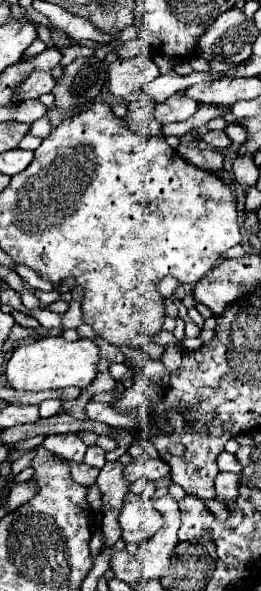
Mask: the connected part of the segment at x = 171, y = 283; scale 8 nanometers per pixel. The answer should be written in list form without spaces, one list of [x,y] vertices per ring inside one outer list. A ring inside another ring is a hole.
[[[166,276],[166,278],[162,278],[160,282],[156,282],[156,288],[158,288],[158,292],[160,292],[164,298],[170,298],[170,296],[174,294],[174,290],[178,288],[178,280]]]

